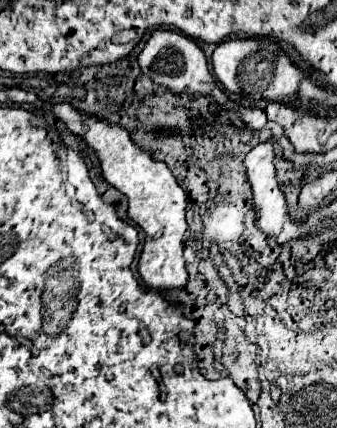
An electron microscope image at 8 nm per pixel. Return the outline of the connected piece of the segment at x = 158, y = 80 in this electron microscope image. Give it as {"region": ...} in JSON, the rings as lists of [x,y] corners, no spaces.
{"region":[[[157,29],[145,43],[143,51],[137,57],[141,71],[153,79],[157,87],[165,87],[173,93],[187,93],[187,95],[207,95],[211,93],[211,75],[207,69],[207,59],[205,53],[193,43],[189,37],[167,31],[167,29]]]}

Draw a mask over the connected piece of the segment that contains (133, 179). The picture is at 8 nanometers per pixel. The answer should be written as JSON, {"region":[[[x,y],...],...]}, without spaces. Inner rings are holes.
{"region":[[[99,119],[99,123],[87,123],[85,129],[91,139],[99,137],[99,145],[93,149],[99,159],[103,179],[129,199],[129,217],[147,233],[139,257],[141,279],[149,289],[185,289],[189,281],[183,257],[183,235],[187,231],[185,191],[179,187],[167,165],[139,149],[131,141],[129,133],[119,125],[107,125]]]}

